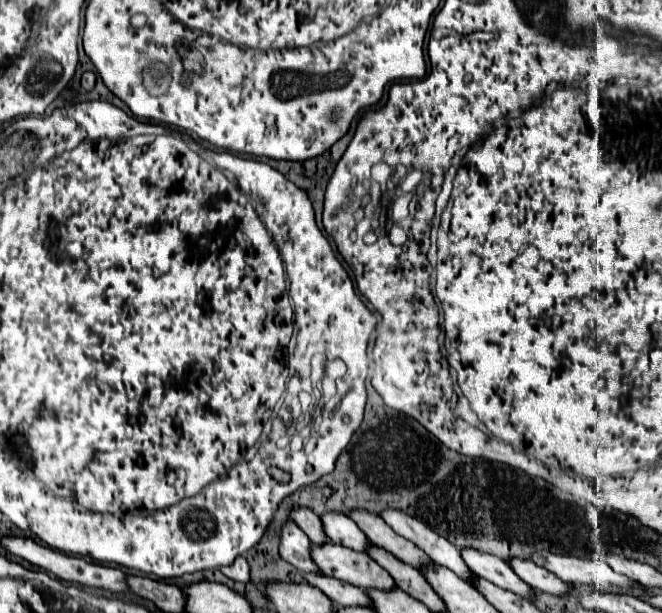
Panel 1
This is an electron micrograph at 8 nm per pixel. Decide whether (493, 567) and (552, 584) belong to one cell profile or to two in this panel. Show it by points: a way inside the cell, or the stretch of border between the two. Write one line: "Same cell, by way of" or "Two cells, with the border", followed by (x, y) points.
Two cells, with the border (507, 561), (514, 574), (517, 574), (518, 578), (521, 578), (528, 586), (531, 586), (533, 590)

